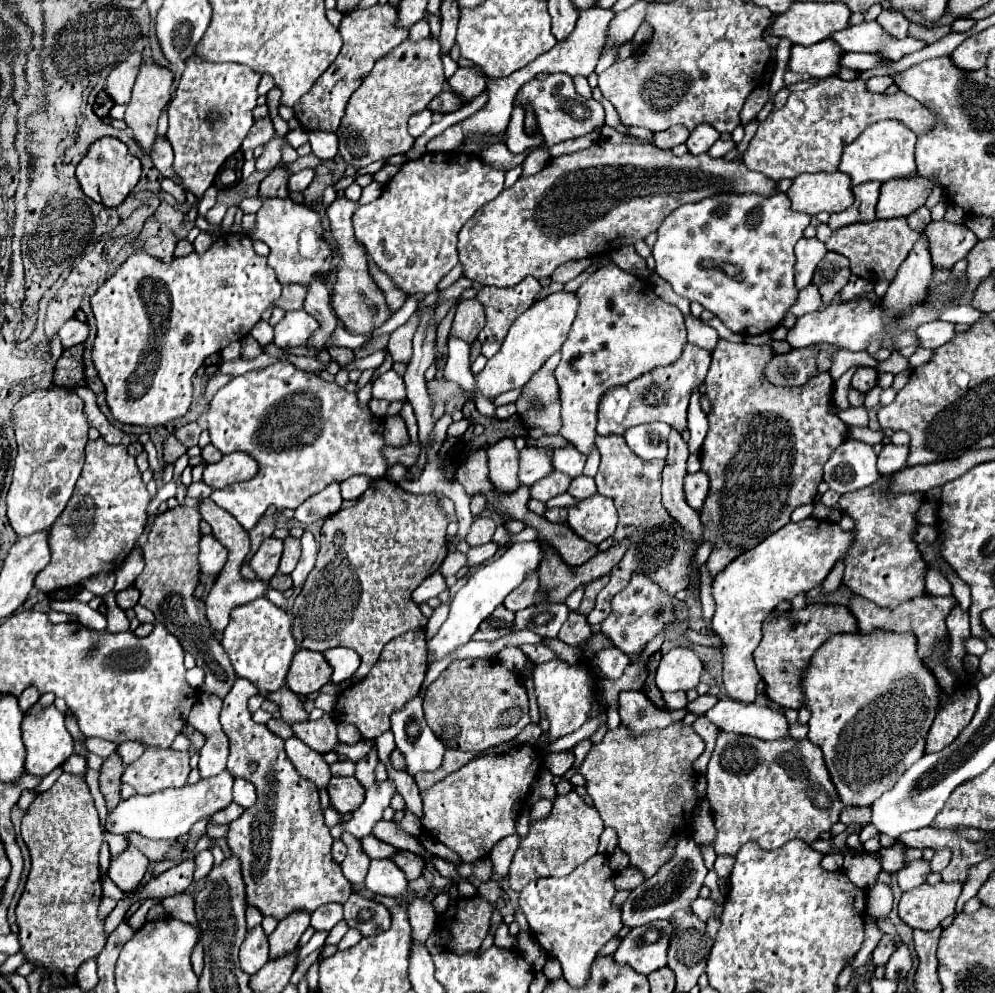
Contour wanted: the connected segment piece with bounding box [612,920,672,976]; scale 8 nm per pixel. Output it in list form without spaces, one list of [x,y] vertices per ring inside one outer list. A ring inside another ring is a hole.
[[[658,920],[654,924],[646,924],[642,928],[632,928],[620,942],[618,950],[614,952],[614,962],[616,964],[628,964],[632,966],[638,974],[648,976],[650,972],[666,966],[666,944],[670,938],[670,922],[668,920]],[[648,930],[658,930],[658,940],[654,944],[644,944],[642,936]]]

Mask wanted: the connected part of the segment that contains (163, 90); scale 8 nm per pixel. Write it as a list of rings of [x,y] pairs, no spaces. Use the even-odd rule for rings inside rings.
[[[148,62],[148,64],[142,64],[140,72],[138,72],[138,78],[134,82],[134,88],[132,88],[132,98],[128,102],[128,108],[126,108],[126,114],[124,114],[124,122],[126,126],[134,132],[134,140],[140,144],[140,148],[150,154],[152,152],[152,146],[158,138],[158,118],[164,110],[164,106],[170,102],[172,98],[172,84],[174,84],[174,76],[168,68],[160,68],[158,64],[154,62]]]

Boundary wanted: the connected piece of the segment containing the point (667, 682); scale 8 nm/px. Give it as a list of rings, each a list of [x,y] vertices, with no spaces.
[[[686,646],[672,648],[668,654],[662,656],[658,672],[656,672],[656,686],[660,692],[676,692],[676,690],[690,690],[696,688],[702,674],[700,658]]]

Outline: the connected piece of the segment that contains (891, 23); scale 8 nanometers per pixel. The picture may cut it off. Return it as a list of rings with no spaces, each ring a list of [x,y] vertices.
[[[884,10],[880,12],[876,22],[892,38],[906,38],[906,30],[910,26],[910,20],[906,20],[900,12],[884,12]]]

